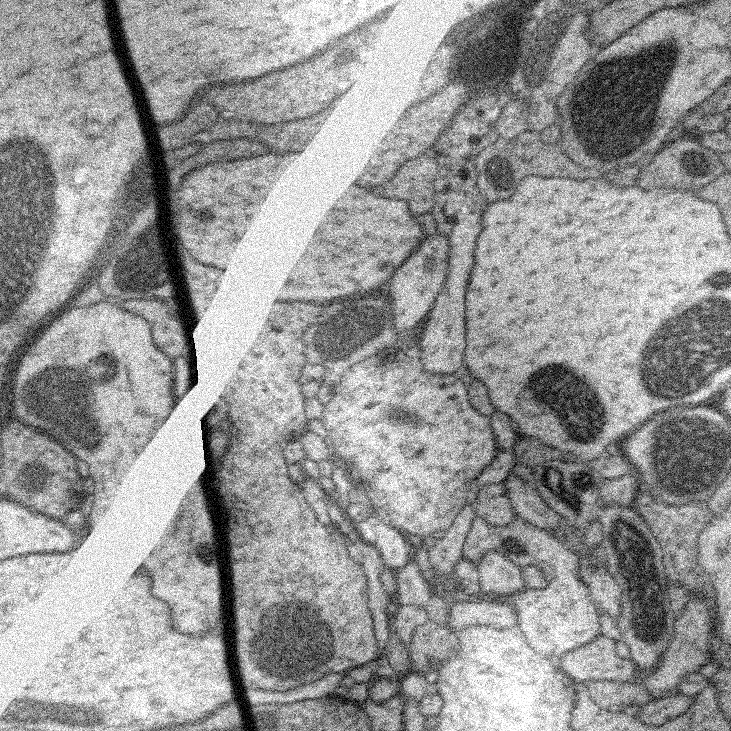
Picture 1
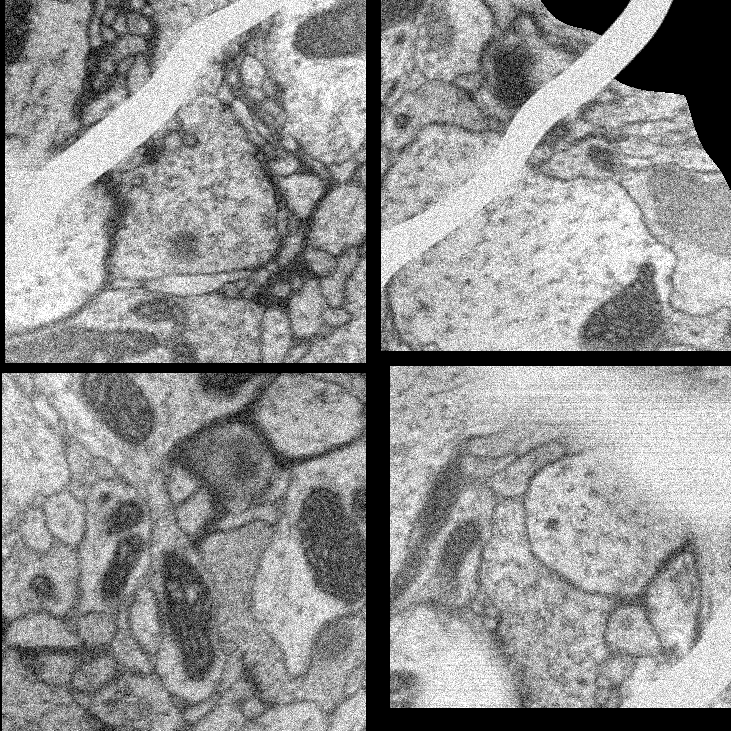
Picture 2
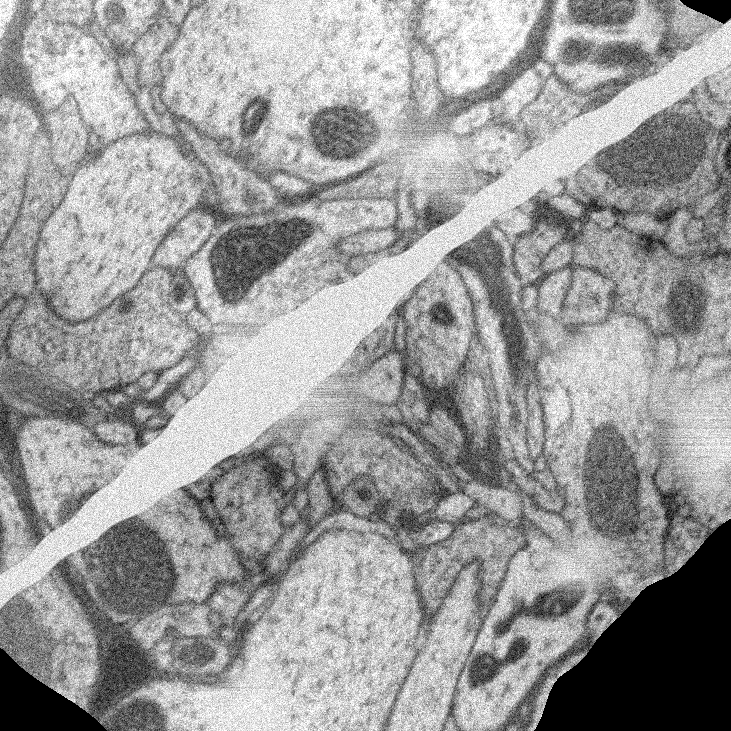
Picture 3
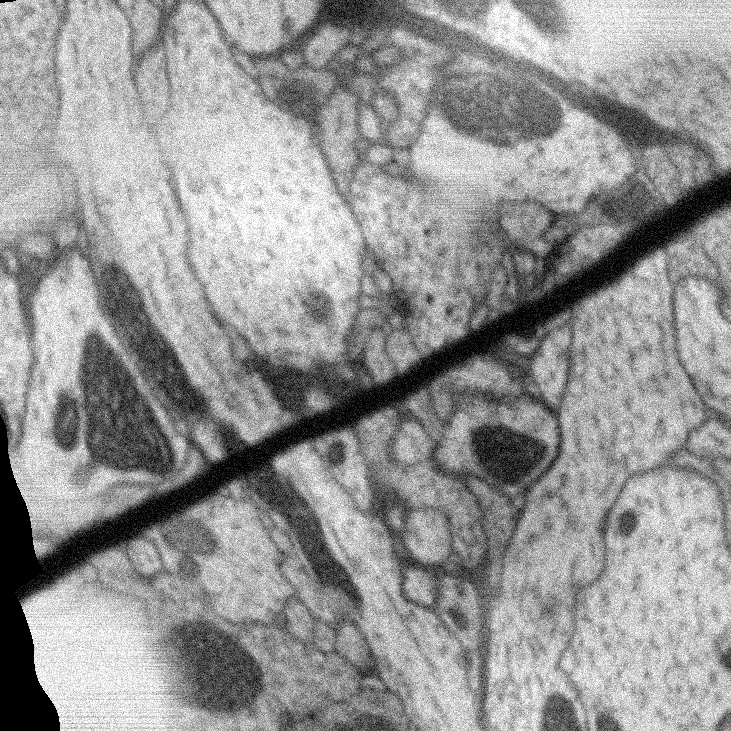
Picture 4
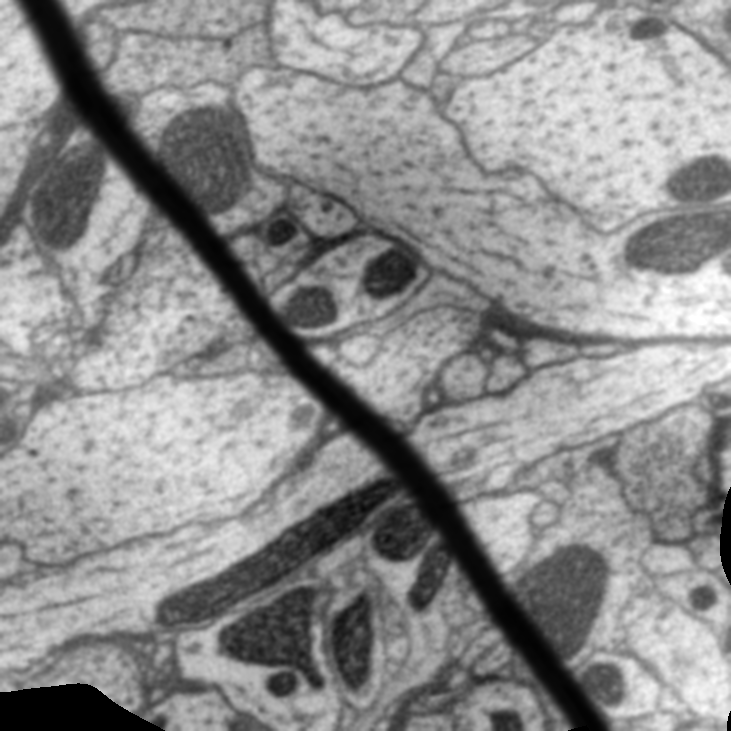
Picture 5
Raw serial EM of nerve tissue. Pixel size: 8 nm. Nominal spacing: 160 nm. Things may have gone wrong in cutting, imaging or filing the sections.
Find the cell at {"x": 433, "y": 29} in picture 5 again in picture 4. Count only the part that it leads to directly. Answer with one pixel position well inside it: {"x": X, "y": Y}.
{"x": 716, "y": 440}

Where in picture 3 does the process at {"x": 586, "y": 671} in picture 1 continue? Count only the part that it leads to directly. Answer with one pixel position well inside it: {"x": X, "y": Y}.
{"x": 591, "y": 298}

